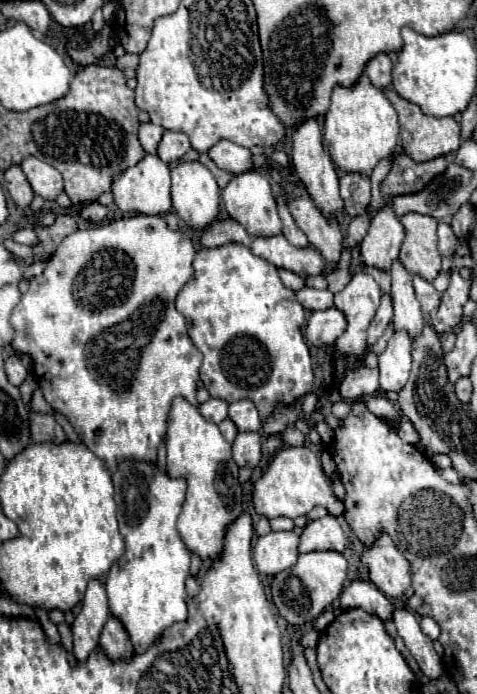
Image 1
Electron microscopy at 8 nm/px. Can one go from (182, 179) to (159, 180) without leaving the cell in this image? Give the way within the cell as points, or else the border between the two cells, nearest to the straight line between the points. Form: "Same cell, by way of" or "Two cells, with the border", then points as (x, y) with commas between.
Two cells, with the border (170, 170), (170, 177), (172, 182), (170, 189), (172, 198), (172, 209)

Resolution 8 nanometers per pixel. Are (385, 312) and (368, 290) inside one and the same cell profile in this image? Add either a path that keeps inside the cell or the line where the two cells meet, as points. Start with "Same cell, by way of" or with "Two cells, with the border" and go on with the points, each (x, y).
Two cells, with the border (367, 351), (367, 330), (369, 329), (369, 326), (373, 321), (374, 315), (377, 313), (378, 307), (380, 306), (382, 293)

